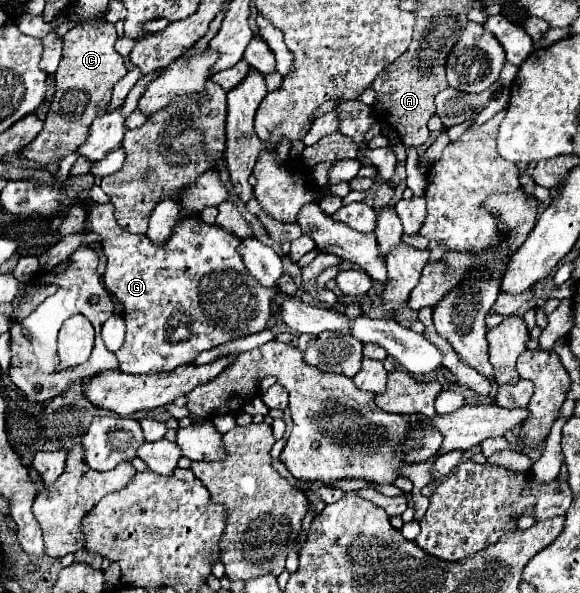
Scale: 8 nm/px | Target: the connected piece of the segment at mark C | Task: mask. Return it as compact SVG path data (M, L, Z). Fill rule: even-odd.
M104 19L84 21L80 27L64 35L64 51L56 71L56 93L50 103L42 133L28 145L22 155L48 165L76 151L88 137L90 121L108 109L112 87L128 73L122 55L114 49L118 35L112 23Z

